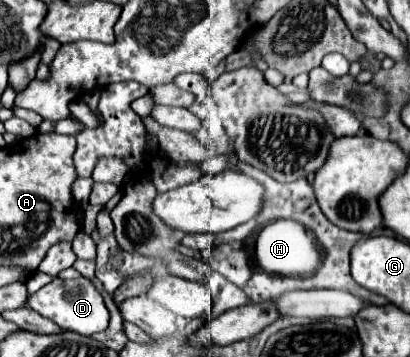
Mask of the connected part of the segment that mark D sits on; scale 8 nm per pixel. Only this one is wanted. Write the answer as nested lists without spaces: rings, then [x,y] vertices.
[[[55,277],[51,283],[41,287],[37,293],[31,293],[27,305],[33,311],[37,311],[39,315],[57,323],[63,331],[75,331],[81,335],[93,335],[93,333],[105,331],[107,323],[109,323],[109,311],[103,303],[103,297],[93,287],[93,283],[85,277],[79,277],[73,281],[63,281],[63,279]]]

